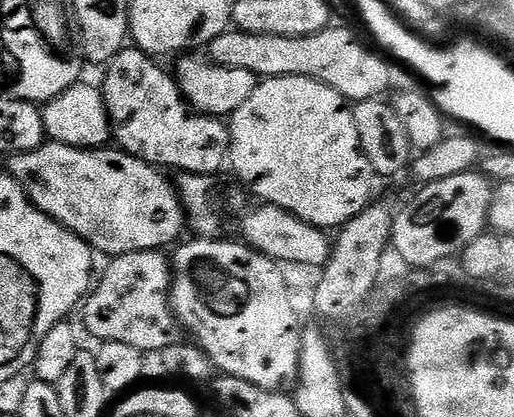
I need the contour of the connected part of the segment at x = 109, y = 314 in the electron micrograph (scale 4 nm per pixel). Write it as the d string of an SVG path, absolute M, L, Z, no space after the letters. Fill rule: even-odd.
M160 250L156 251L136 251L135 253L127 253L126 255L118 255L108 260L109 268L105 272L100 272L99 278L96 280L95 286L90 290L87 298L83 303L83 311L85 307L85 327L91 334L97 338L97 341L101 343L118 343L119 345L131 345L135 349L139 349L142 353L146 353L151 350L165 349L171 346L172 343L178 342L182 338L183 328L180 323L177 322L177 318L173 316L173 306L169 303L169 292L171 290L171 284L173 282L173 273L171 270L171 263L168 258L165 259Z

